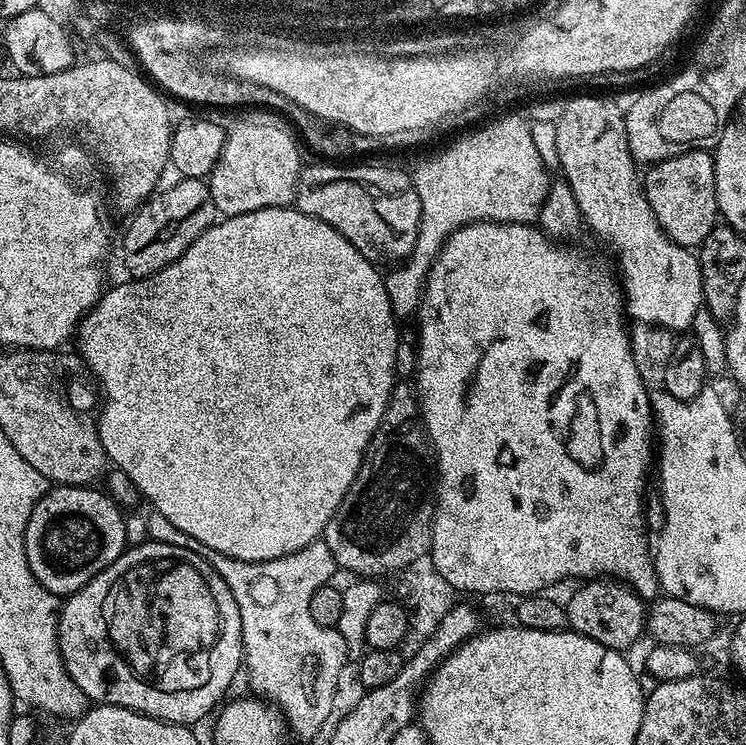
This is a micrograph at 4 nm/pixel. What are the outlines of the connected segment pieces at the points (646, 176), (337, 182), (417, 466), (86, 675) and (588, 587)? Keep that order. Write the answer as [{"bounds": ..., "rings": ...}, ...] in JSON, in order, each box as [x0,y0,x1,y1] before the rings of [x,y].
[{"bounds":[642,150,720,249],"rings":[[[708,150],[683,152],[674,158],[651,165],[642,176],[642,200],[648,203],[651,219],[670,237],[675,244],[683,248],[699,249],[700,243],[718,226],[720,207],[716,201],[716,161]]]},{"bounds":[295,162,420,262],"rings":[[[336,162],[316,163],[320,164],[314,165],[313,168],[305,167],[300,173],[300,181],[296,187],[295,207],[299,208],[301,212],[326,222],[326,226],[334,226],[334,230],[338,230],[338,234],[342,234],[342,238],[346,238],[350,242],[350,246],[354,246],[354,250],[358,250],[358,254],[362,254],[367,260],[373,262],[381,262],[380,260],[399,262],[404,260],[410,254],[410,250],[414,248],[414,238],[418,238],[418,222],[420,221],[420,202],[416,193],[416,187],[412,184],[411,175],[407,171],[404,173],[400,168],[383,168],[380,164],[364,164],[368,162],[357,163],[360,164],[357,168],[344,168],[348,166],[341,166]]]},{"bounds":[322,383,438,578],"rings":[[[397,383],[392,389],[382,423],[372,435],[372,441],[364,451],[364,461],[350,486],[346,498],[334,510],[334,518],[324,528],[322,539],[334,554],[337,569],[353,572],[356,578],[381,578],[387,572],[400,574],[416,558],[429,554],[432,546],[432,519],[436,513],[436,486],[438,473],[424,421],[420,418],[418,393],[411,383]]]},{"bounds":[58,542,244,726],"rings":[[[155,542],[143,543],[137,548],[125,547],[124,553],[110,566],[106,566],[106,570],[102,570],[94,579],[86,582],[86,586],[82,586],[63,601],[58,622],[58,646],[62,654],[62,662],[70,678],[74,678],[74,682],[87,694],[93,705],[122,706],[135,712],[141,712],[142,715],[155,720],[164,720],[167,724],[195,726],[213,715],[217,705],[229,695],[227,694],[228,687],[235,682],[236,675],[241,675],[244,663],[242,618],[238,614],[234,594],[230,594],[226,582],[218,578],[216,571],[202,557],[190,550],[181,550],[178,546],[166,546]]]},{"bounds":[566,578,646,650],"rings":[[[597,578],[581,583],[580,588],[569,600],[566,600],[568,610],[568,628],[573,632],[582,634],[594,642],[602,642],[602,646],[617,650],[628,650],[628,647],[646,632],[646,604],[640,595],[627,584],[611,578]]]}]

